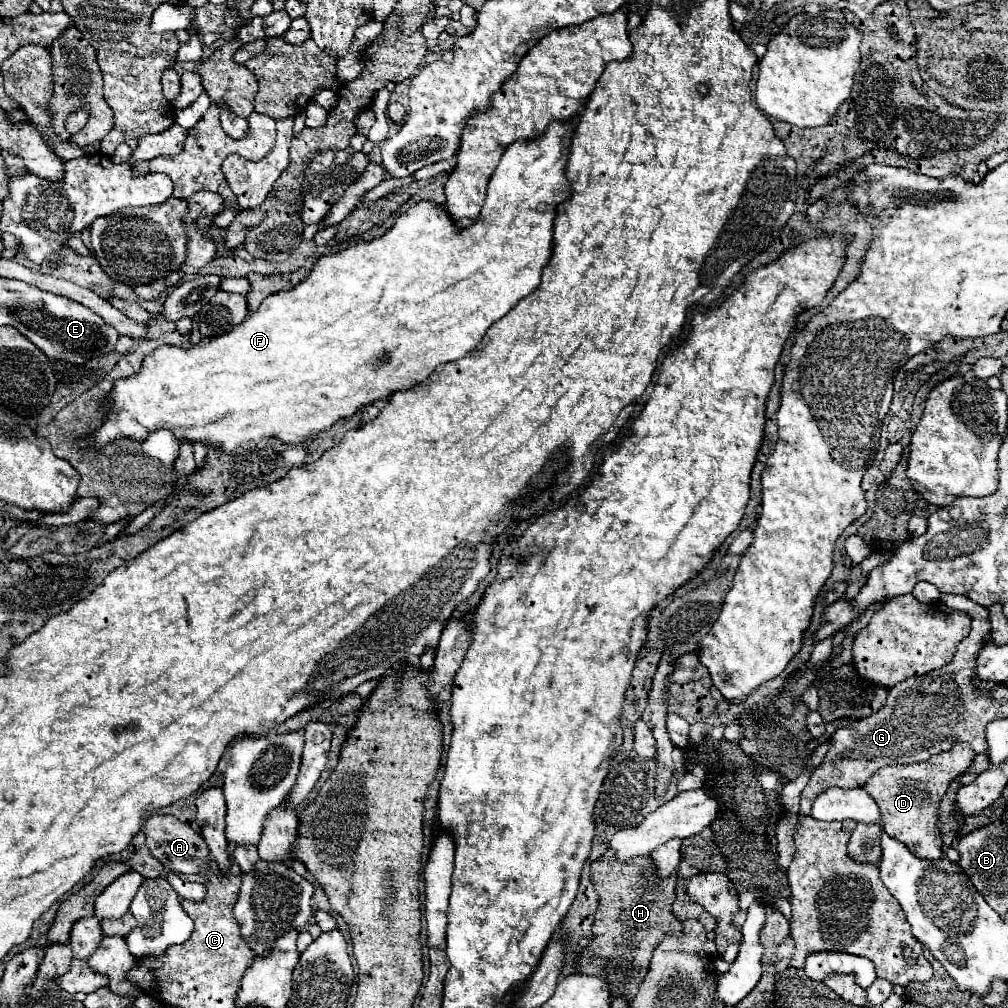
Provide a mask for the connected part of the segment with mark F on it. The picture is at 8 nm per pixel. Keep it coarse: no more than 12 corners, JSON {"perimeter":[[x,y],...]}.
{"perimeter":[[570,124],[114,382],[102,450],[300,446],[540,284]]}

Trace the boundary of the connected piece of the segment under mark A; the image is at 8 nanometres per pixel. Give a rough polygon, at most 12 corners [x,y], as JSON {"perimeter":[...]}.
{"perimeter":[[170,814],[144,824],[146,846],[172,872],[212,862],[204,838]]}

